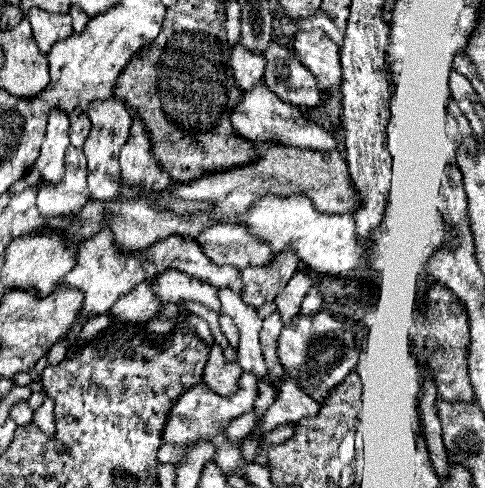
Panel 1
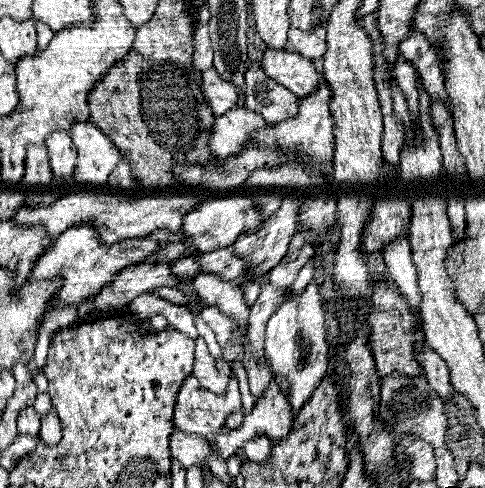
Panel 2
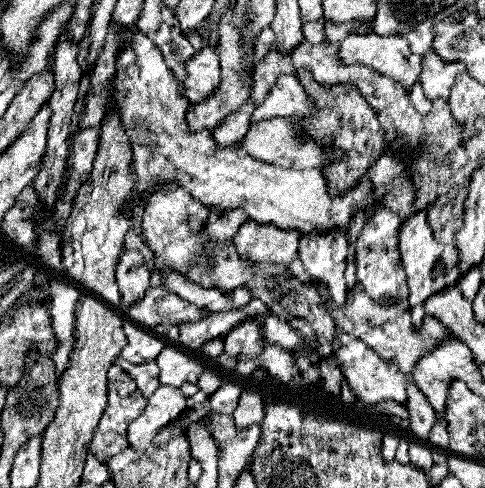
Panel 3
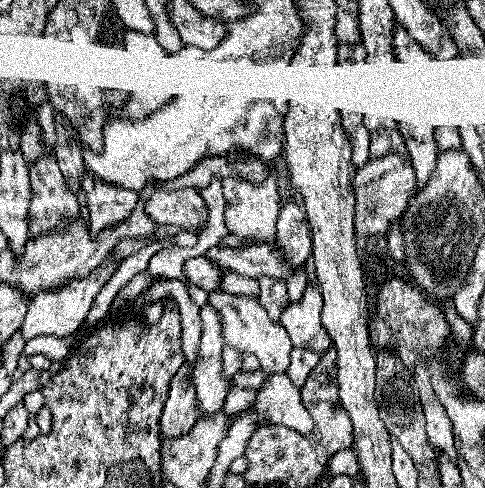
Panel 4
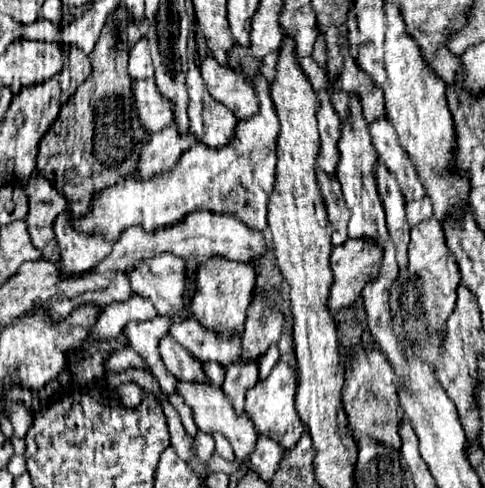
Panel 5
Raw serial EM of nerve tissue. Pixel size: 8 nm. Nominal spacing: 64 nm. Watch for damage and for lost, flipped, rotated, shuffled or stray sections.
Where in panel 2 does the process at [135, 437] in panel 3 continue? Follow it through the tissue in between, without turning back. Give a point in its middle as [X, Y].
[259, 451]

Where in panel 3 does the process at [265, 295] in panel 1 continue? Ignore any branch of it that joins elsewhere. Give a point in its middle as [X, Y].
[171, 222]

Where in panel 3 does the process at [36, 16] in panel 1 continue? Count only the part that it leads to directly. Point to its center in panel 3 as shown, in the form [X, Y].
[437, 78]

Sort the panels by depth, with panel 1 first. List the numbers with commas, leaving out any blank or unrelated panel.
1, 2, 5, 4, 3

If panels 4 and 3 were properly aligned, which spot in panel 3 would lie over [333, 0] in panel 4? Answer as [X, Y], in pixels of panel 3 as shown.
[102, 82]

